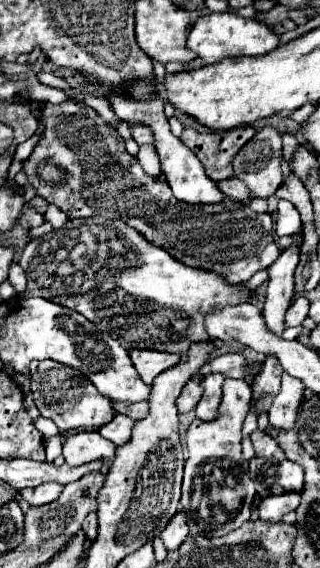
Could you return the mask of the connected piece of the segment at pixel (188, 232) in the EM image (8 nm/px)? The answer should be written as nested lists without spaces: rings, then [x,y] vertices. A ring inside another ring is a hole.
[[[73,100],[63,104],[43,102],[39,122],[43,124],[41,138],[23,162],[21,172],[27,174],[39,196],[55,204],[71,220],[99,214],[123,220],[141,232],[149,244],[165,248],[175,260],[191,268],[211,270],[229,284],[243,284],[277,260],[281,250],[273,240],[273,220],[267,212],[257,214],[247,204],[229,198],[203,206],[179,202],[167,182],[143,172],[139,160],[125,150],[123,138],[93,108],[79,106]],[[45,158],[67,170],[65,188],[53,188],[37,178],[37,164]]]

